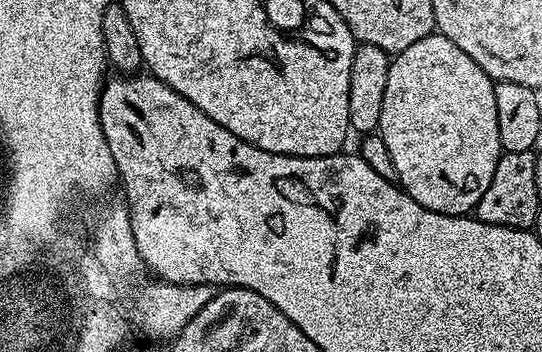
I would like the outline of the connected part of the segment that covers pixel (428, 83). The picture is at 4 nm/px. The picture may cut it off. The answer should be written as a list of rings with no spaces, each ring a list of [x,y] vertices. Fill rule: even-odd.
[[[442,34],[427,35],[422,37],[422,41],[414,41],[414,45],[410,45],[410,49],[395,52],[390,65],[390,73],[386,77],[386,93],[382,97],[382,117],[378,134],[386,145],[386,153],[390,153],[390,161],[394,161],[398,185],[407,195],[414,197],[414,201],[418,201],[418,205],[443,215],[468,215],[475,212],[478,201],[482,201],[482,193],[486,193],[490,180],[494,177],[494,169],[502,154],[498,137],[498,109],[494,106],[495,88],[496,83],[462,49],[458,49],[453,41],[448,40]]]

